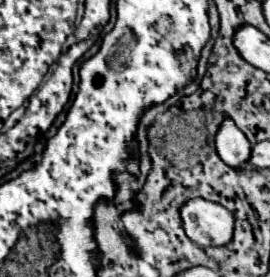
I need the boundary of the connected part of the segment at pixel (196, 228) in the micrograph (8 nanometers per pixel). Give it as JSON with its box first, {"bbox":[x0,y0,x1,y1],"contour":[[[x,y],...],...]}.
{"bbox":[182,199,236,247],"contour":[[[192,199],[182,207],[182,221],[186,235],[200,247],[222,247],[232,241],[236,217],[218,203]]]}

